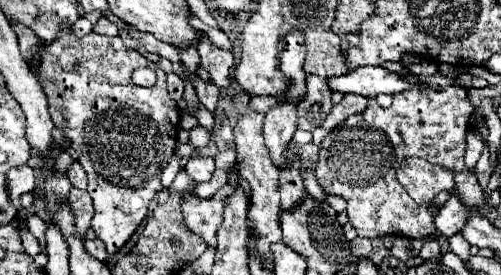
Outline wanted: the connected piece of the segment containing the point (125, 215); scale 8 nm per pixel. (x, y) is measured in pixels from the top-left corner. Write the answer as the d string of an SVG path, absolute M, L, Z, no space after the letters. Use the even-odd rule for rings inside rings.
M62 24L62 30L56 40L48 42L42 54L42 74L40 84L48 96L50 116L56 126L62 128L66 138L72 142L72 148L78 154L78 162L88 174L88 194L94 200L96 214L92 218L92 228L96 236L106 244L110 256L114 256L136 232L142 220L148 214L150 200L156 192L162 190L160 176L166 168L174 148L176 148L176 132L180 122L180 110L174 100L170 100L166 92L166 74L158 68L158 64L150 64L138 50L130 48L130 58L116 44L122 38L110 36L74 36L70 24ZM138 66L154 68L158 74L156 90L140 88L132 82L132 72Z

